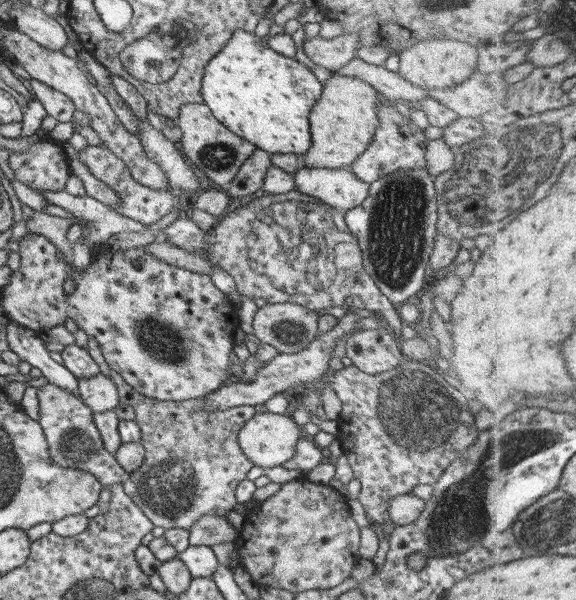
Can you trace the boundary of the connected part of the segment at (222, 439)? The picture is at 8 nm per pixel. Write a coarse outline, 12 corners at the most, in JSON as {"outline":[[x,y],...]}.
{"outline":[[110,371],[144,459],[123,493],[156,527],[223,516],[256,413],[145,397]]}

